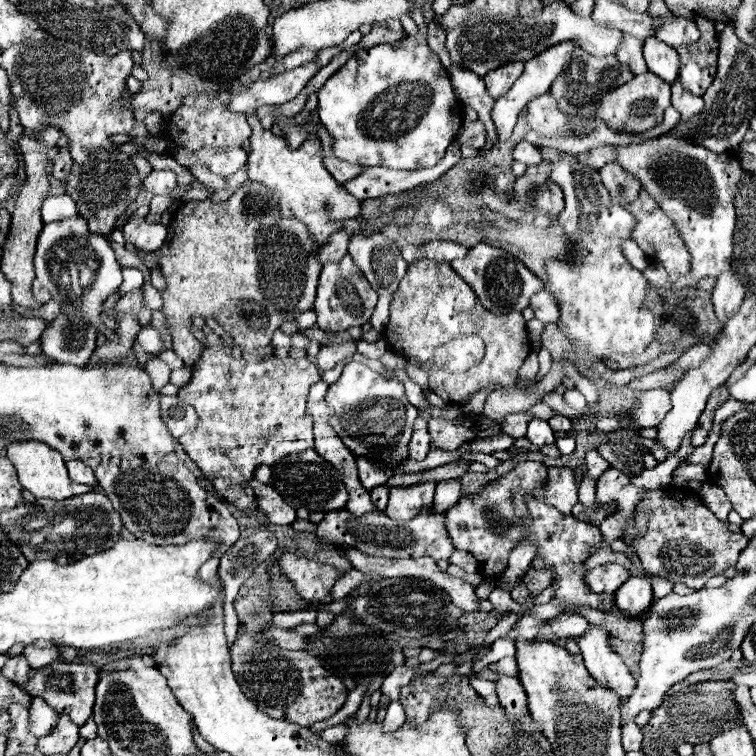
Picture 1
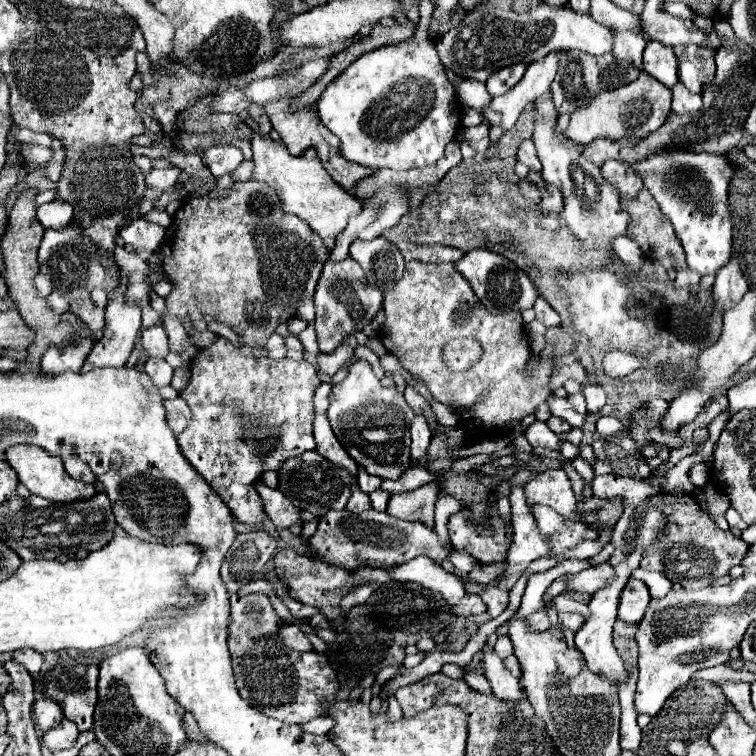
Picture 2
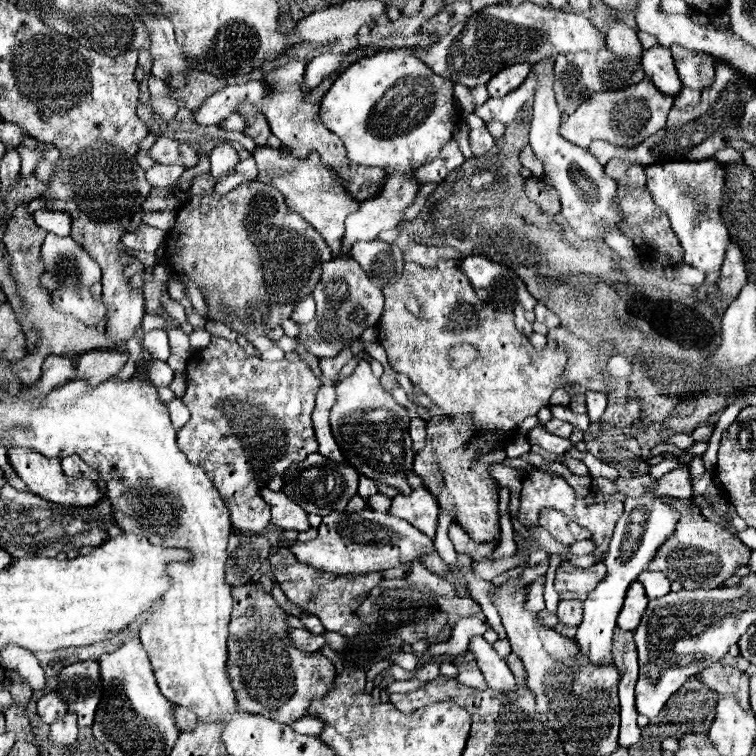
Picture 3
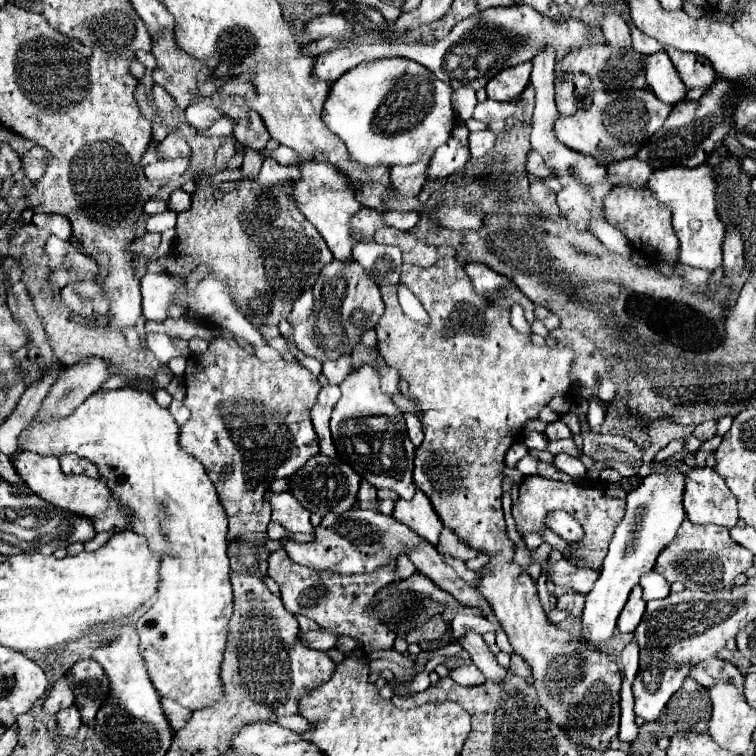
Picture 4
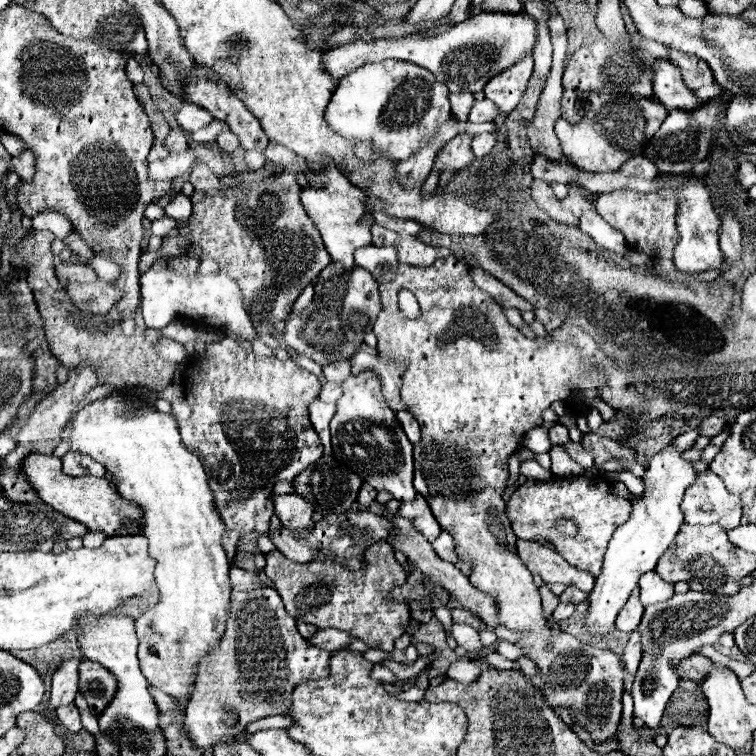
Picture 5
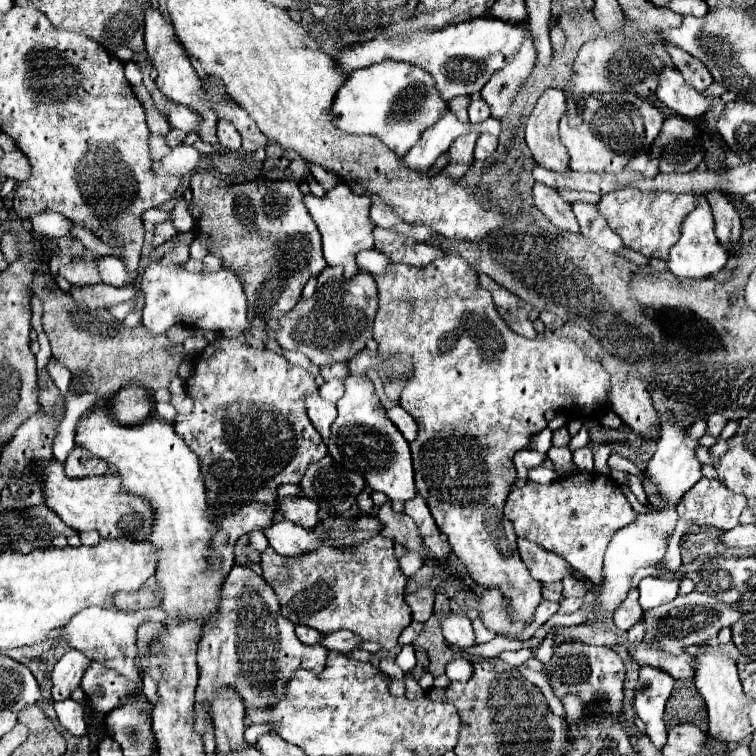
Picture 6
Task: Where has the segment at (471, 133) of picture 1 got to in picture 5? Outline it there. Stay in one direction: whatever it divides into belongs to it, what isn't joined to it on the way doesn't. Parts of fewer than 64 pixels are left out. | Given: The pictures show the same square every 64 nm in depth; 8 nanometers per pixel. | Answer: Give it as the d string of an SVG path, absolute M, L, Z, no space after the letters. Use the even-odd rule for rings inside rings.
M478 134L472 138L472 150L476 158L484 158L496 144L496 134Z

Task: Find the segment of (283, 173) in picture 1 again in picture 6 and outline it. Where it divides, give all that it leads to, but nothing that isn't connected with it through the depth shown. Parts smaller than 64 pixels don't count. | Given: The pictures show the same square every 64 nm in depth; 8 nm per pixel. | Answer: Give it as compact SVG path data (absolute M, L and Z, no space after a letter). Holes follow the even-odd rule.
M338 184L336 188L328 190L328 196L316 198L314 194L304 196L306 208L310 216L314 218L320 234L322 234L322 252L328 266L342 266L344 278L354 278L360 268L356 264L356 254L360 250L372 250L374 248L374 228L376 224L370 220L370 198L354 194L346 184Z

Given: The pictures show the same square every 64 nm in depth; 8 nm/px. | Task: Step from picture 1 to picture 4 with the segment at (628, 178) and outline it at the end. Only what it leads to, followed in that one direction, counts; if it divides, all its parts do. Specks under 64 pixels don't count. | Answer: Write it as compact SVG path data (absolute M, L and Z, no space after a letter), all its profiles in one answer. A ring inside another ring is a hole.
M630 158L630 160L620 160L618 164L610 164L608 172L624 176L624 178L628 178L632 182L648 182L654 168L650 168L650 164L644 164L638 158Z

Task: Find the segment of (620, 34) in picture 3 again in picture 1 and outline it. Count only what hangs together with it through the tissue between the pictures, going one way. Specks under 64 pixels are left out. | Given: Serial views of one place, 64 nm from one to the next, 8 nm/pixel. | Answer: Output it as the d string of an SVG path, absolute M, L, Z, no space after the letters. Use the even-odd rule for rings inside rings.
M624 34L618 50L616 50L616 58L622 62L622 64L628 64L630 70L634 74L644 74L648 72L646 68L646 62L642 58L642 46L644 46L644 40L640 38L634 38L630 34Z

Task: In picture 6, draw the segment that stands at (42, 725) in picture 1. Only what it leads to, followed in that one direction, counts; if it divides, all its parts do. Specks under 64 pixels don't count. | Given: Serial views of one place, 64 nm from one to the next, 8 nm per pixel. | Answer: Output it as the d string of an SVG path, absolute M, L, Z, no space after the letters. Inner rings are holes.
M80 650L66 652L52 672L52 684L54 684L52 698L64 700L66 696L70 696L72 690L80 686L80 680L90 664L92 664L92 658L88 658L84 652Z

